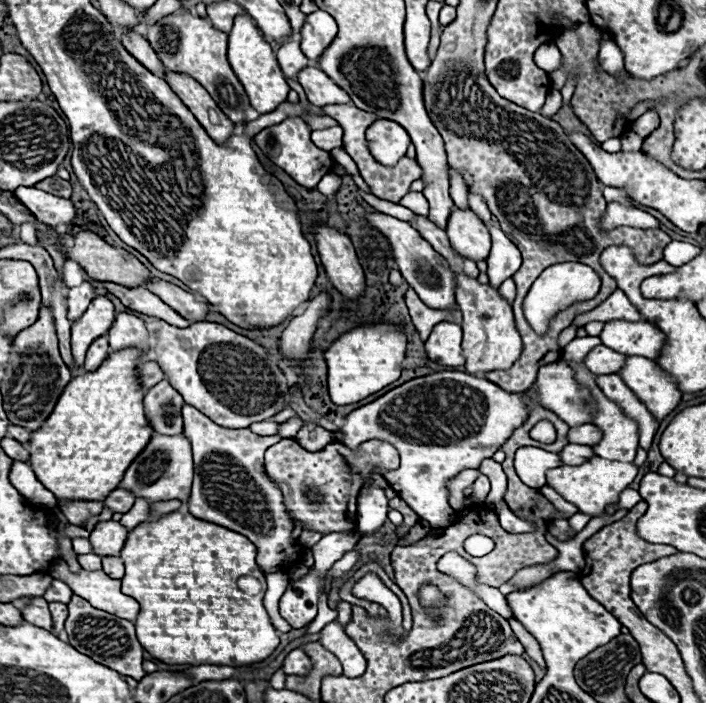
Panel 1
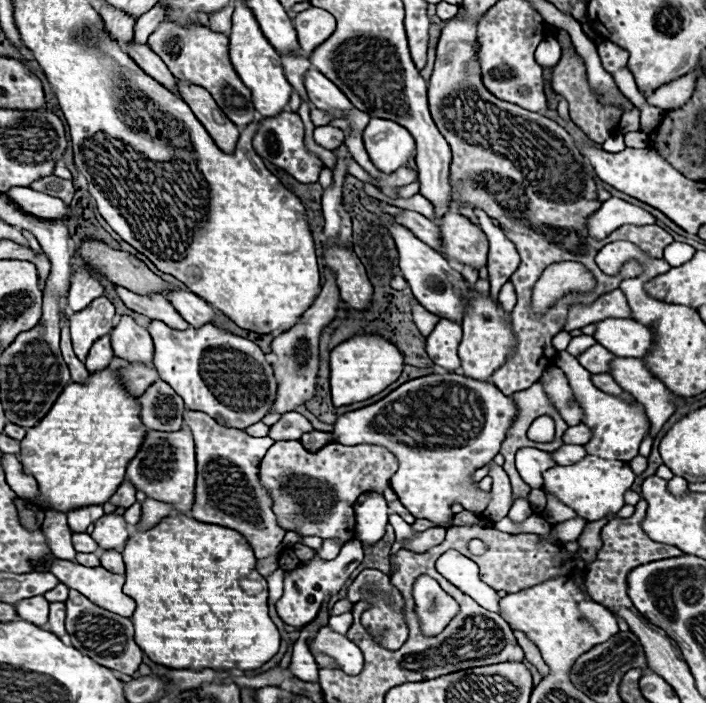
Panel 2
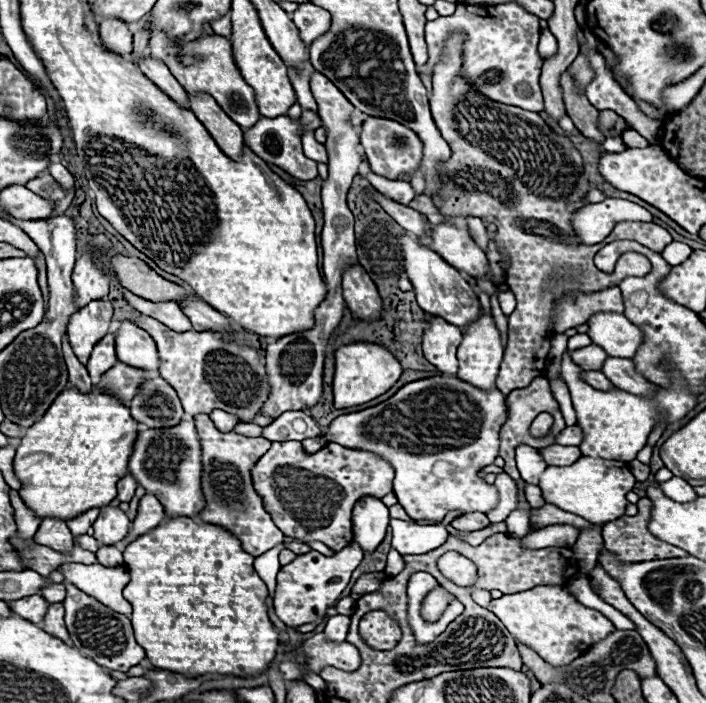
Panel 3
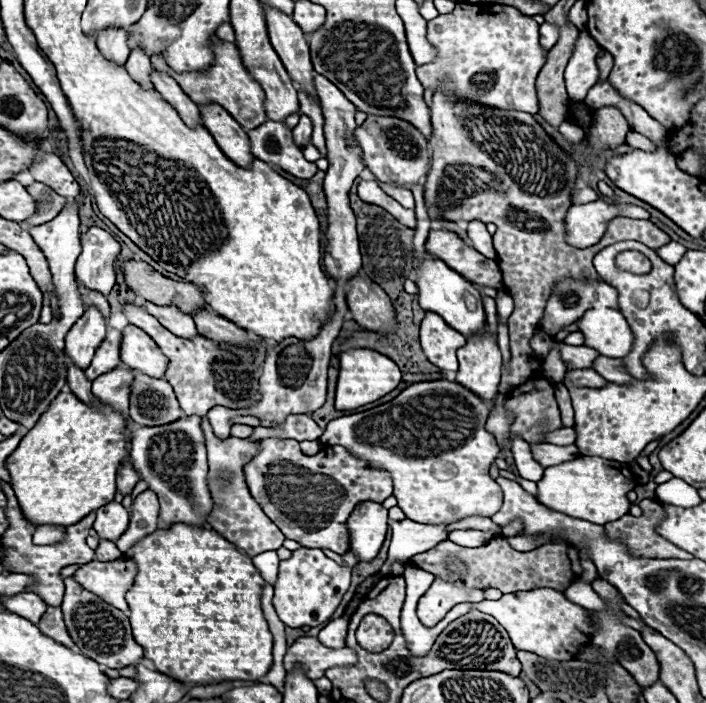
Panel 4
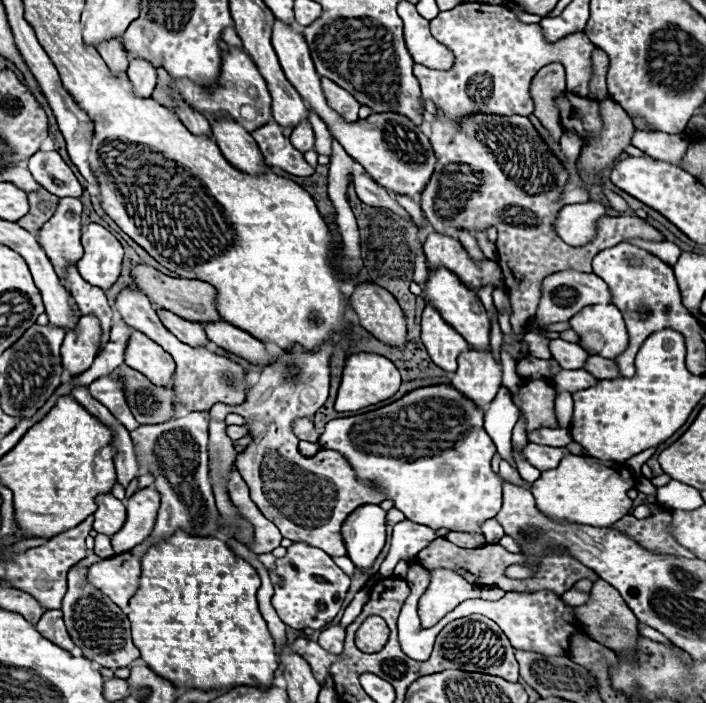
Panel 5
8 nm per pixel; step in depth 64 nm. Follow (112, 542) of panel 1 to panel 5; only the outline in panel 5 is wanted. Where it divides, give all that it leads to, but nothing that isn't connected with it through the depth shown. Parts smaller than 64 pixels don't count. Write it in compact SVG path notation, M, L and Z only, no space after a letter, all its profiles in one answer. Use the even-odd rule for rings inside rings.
M102 494L96 498L98 502L98 510L94 512L94 530L98 534L106 534L106 536L114 536L116 532L120 532L120 528L124 526L126 520L126 508L120 500L116 500L112 494Z

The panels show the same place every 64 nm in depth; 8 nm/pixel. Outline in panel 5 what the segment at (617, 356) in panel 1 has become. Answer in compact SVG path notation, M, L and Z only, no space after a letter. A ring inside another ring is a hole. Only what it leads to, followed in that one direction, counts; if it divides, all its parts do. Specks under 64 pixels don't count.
M560 338L550 340L550 352L564 370L584 368L584 360L588 360L588 356L590 356L590 352L586 352L578 344L570 344Z

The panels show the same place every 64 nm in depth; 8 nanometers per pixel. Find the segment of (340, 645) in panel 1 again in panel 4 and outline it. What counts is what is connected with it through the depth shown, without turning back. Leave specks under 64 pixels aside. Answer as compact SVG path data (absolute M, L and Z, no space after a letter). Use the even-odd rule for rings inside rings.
M304 636L298 638L294 642L294 646L288 648L286 656L284 656L284 666L290 670L296 664L300 664L300 668L304 668L304 674L312 680L324 676L324 672L332 666L350 666L356 664L356 654L354 650L348 647L344 648L326 648L324 644L320 644L320 640L316 636Z

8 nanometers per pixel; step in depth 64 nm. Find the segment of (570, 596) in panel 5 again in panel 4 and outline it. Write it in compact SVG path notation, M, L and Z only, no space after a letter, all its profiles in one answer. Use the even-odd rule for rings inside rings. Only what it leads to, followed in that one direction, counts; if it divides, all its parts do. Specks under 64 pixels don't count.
M578 578L576 582L572 582L566 590L564 590L566 598L572 600L574 604L586 608L586 610L606 610L604 602L600 600L600 596L596 596L596 592L590 588L590 584L582 578Z

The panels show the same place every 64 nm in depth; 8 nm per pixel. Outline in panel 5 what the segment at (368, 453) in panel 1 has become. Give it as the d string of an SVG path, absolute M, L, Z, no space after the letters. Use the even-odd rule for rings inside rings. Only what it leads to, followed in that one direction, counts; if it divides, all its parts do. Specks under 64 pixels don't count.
M332 340L320 344L314 352L304 352L304 348L286 348L272 364L264 366L260 382L248 390L246 402L226 408L244 416L248 420L246 428L254 436L254 440L236 458L236 468L246 480L250 496L262 514L280 528L284 538L312 544L330 556L346 556L340 532L342 522L362 504L380 504L384 500L384 492L358 480L356 470L336 450L322 449L312 458L304 458L298 450L298 438L290 430L294 418L312 418L316 410L324 406L328 398L330 356Z

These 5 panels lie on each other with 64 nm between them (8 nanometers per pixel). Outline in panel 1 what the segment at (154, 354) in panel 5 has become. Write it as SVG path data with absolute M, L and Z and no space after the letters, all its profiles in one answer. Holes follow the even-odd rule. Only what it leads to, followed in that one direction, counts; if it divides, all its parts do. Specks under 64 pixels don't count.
M120 312L112 324L112 330L108 332L110 350L124 350L130 346L136 346L144 352L150 350L150 336L144 326L144 322L128 312Z

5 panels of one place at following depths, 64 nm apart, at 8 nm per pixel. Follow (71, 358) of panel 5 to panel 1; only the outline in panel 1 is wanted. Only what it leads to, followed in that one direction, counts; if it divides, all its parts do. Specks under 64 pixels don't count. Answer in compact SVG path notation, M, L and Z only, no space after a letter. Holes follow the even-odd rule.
M96 296L80 320L72 326L72 356L74 364L80 368L84 364L84 354L92 340L104 336L114 322L114 306L106 296Z

